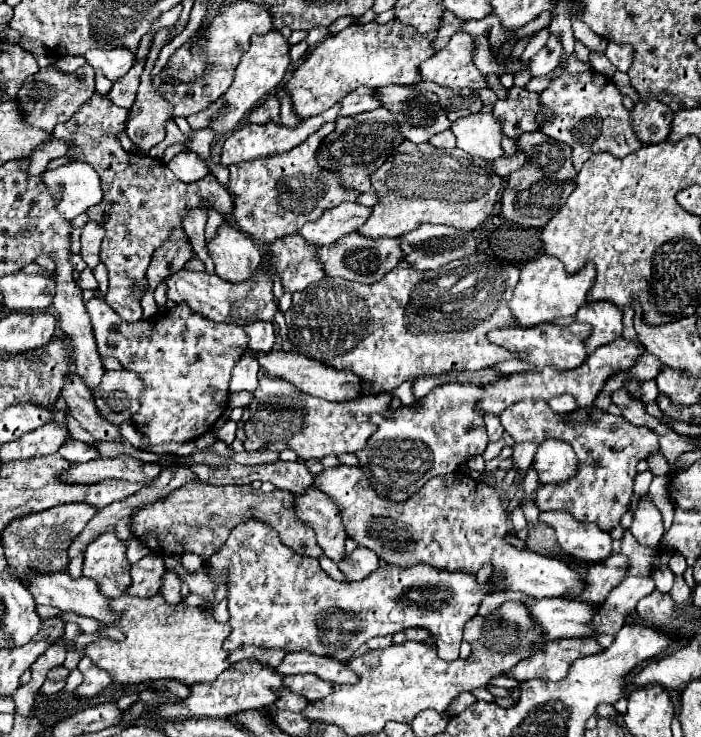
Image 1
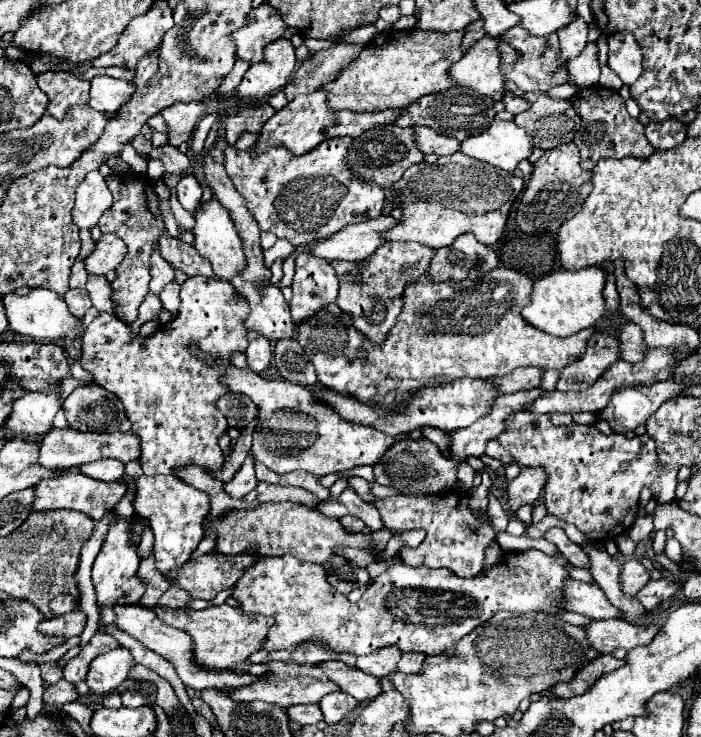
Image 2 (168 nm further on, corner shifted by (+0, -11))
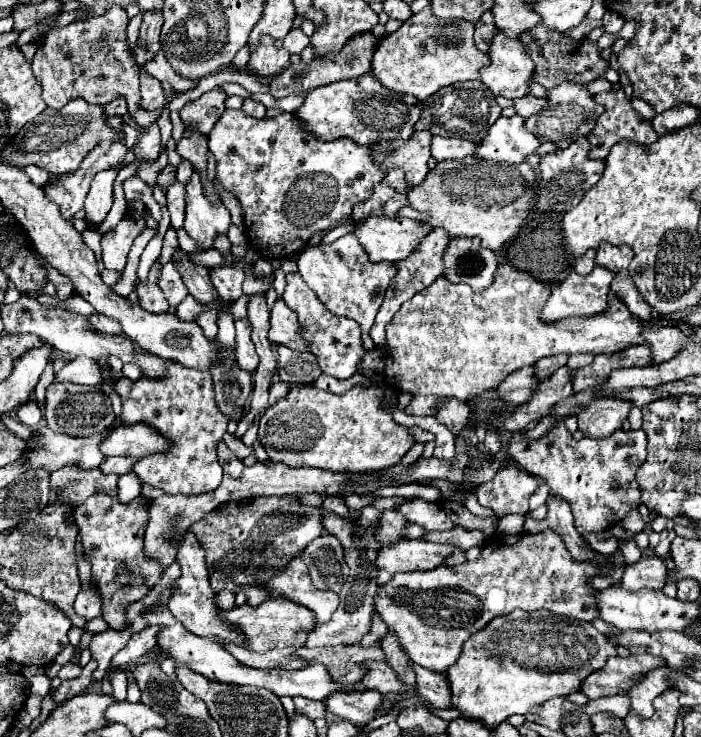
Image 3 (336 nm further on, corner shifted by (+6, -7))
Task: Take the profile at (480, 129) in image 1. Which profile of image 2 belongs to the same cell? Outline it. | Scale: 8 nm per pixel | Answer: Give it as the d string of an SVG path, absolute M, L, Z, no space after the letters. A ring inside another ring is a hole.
M495 120L483 134L461 142L461 152L513 172L521 160L531 156L533 138L515 122Z

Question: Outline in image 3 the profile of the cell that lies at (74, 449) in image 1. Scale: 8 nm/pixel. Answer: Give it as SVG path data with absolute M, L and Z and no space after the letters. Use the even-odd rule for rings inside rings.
M115 456L115 458L105 458L103 464L99 466L99 470L101 470L101 474L117 474L117 476L121 476L121 474L131 472L133 464L135 464L135 460L131 460L131 458Z

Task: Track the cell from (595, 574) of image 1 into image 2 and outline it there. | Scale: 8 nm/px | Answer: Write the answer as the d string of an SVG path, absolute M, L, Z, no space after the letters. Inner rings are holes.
M627 560L625 562L623 572L621 572L621 584L623 584L623 592L627 596L635 596L649 580L651 580L651 576L639 560Z

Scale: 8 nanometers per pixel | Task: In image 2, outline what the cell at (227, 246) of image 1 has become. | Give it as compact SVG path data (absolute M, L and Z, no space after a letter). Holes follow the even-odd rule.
M207 200L201 204L201 208L195 212L195 228L193 228L193 248L197 248L197 252L207 258L213 264L215 276L221 280L231 280L235 274L241 274L245 268L245 254L241 248L241 238L235 232L235 226L229 218L229 212L215 200Z

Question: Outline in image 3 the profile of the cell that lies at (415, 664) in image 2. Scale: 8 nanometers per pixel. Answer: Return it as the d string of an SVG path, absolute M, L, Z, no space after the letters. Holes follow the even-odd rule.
M409 664L411 670L417 676L417 694L425 700L429 700L435 708L447 708L447 682L443 680L443 674L431 672L419 664Z

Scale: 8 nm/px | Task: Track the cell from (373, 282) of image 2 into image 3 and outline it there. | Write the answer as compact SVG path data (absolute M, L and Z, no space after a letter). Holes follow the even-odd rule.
M441 228L431 230L431 232L415 246L415 250L411 252L411 256L407 256L405 260L395 262L397 274L393 276L393 280L391 280L387 292L385 292L385 312L379 312L379 314L377 314L377 324L371 328L371 338L373 338L375 346L381 346L381 344L385 342L385 328L387 328L387 324L391 322L391 318L395 316L395 312L401 308L401 304L403 304L405 300L409 300L415 292L421 292L423 288L427 288L435 278L439 278L439 276L443 274L441 256L443 256L443 250L447 248L447 242L449 242L447 232L443 232Z

